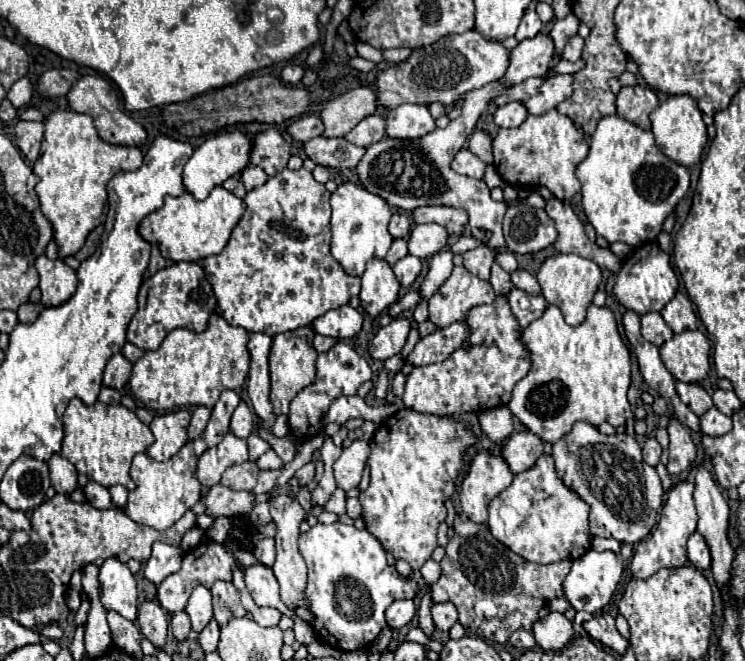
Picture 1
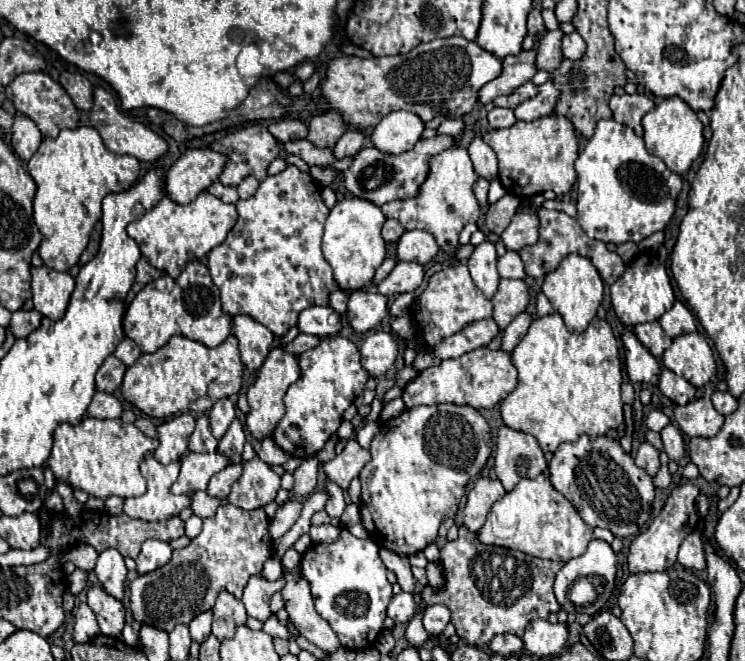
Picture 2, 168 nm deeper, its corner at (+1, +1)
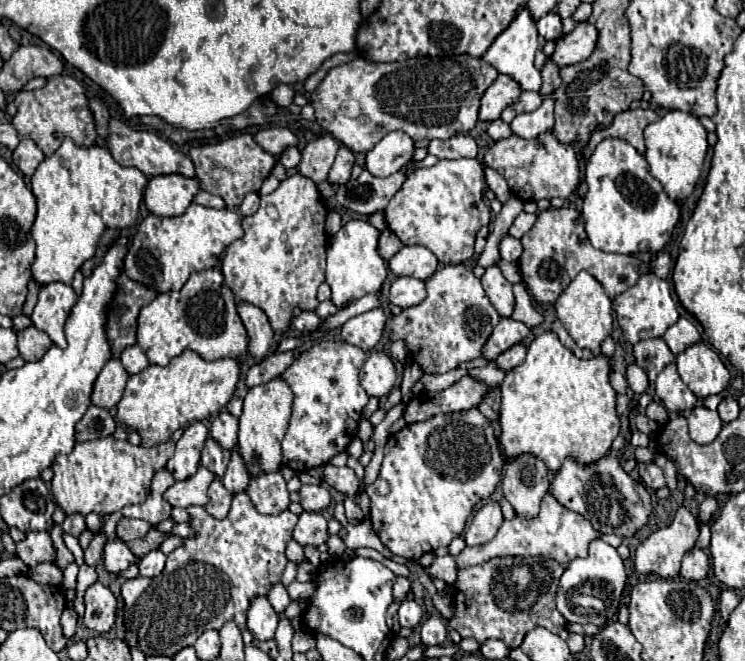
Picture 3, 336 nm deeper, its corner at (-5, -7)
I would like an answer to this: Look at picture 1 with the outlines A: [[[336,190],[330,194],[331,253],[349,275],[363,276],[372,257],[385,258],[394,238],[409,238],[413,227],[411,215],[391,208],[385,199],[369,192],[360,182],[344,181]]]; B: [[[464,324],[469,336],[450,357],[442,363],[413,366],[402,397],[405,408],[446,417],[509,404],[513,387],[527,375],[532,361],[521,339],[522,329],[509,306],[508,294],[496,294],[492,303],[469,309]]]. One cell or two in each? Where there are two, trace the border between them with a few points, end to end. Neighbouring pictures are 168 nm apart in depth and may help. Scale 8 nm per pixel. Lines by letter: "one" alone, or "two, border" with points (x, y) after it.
A: two, border (395, 210), (388, 220), (387, 226), (387, 230), (393, 238)
B: one

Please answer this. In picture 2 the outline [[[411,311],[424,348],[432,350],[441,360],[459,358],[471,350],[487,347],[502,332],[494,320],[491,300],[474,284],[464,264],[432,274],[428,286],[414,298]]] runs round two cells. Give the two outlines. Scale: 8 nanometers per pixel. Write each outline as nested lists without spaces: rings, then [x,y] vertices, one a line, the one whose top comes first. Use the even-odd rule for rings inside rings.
[[[464,264],[450,266],[428,278],[428,286],[414,298],[411,318],[417,325],[423,346],[433,350],[452,335],[463,331],[468,324],[493,317],[493,305],[478,286],[474,284],[470,272]]]
[[[494,317],[484,318],[484,320],[468,324],[463,331],[443,340],[443,343],[435,347],[432,353],[441,360],[459,358],[471,350],[487,347],[490,341],[501,332],[500,325],[495,322]]]

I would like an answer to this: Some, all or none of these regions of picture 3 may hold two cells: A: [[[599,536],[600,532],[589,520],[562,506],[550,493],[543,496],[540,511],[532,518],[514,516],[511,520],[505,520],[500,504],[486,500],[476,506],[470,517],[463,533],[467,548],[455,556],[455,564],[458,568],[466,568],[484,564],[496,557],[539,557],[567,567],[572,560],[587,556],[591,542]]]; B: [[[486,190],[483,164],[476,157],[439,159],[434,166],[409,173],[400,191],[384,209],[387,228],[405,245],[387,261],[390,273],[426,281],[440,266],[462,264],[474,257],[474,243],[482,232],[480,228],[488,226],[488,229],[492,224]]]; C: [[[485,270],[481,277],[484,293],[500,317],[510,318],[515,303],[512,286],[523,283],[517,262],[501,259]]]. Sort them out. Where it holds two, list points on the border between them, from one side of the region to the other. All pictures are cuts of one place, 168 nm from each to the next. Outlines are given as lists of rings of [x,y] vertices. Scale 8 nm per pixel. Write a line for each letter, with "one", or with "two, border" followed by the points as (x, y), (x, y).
A: two, border (504, 520), (493, 537), (487, 542), (467, 547)
B: two, border (405, 246), (412, 244), (425, 245), (433, 253), (440, 265)
C: two, border (497, 262), (502, 275), (512, 285)

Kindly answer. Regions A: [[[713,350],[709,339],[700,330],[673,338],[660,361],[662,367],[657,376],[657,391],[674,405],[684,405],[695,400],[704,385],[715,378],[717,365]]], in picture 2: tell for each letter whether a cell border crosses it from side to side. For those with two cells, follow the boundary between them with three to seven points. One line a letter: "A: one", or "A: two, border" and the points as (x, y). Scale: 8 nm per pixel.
A: two, border (662, 366), (681, 375), (698, 391)

